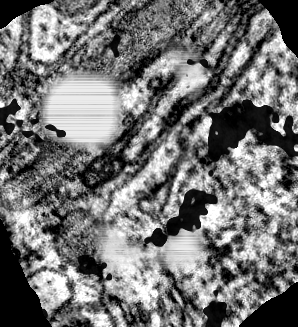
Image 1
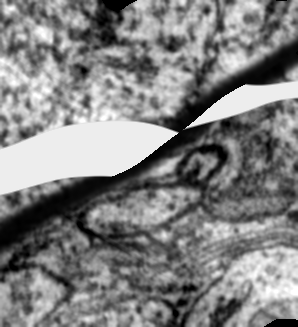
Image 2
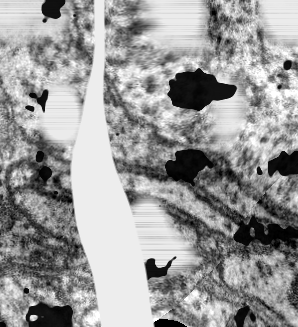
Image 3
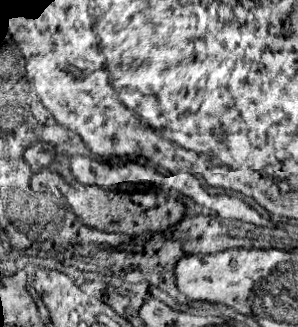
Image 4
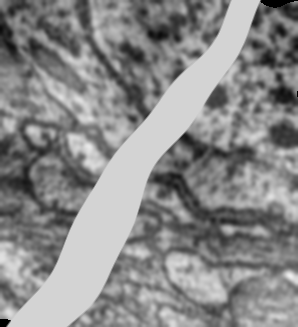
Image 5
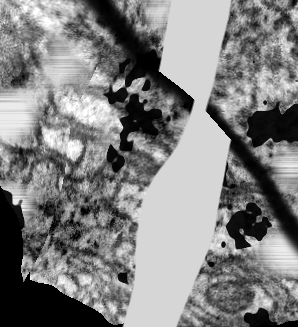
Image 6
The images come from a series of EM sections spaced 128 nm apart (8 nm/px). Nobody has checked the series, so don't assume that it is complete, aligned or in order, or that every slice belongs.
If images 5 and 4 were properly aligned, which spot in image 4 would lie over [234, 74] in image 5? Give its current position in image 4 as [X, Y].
[217, 52]

